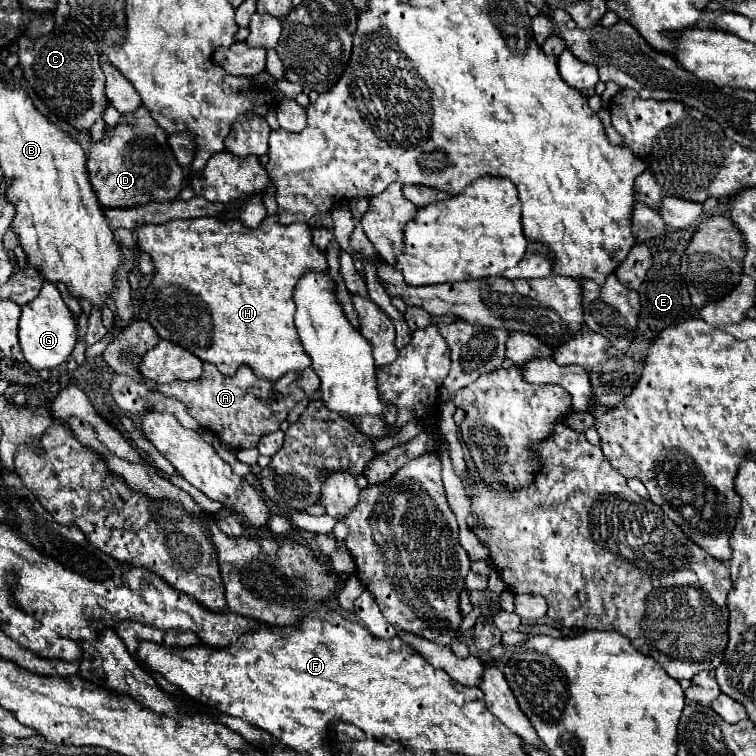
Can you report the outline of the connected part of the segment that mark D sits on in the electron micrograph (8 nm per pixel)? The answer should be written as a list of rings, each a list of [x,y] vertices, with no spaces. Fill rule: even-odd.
[[[145,107],[137,109],[137,113],[129,117],[129,121],[121,121],[113,131],[105,133],[99,143],[91,143],[87,171],[89,183],[103,207],[135,207],[151,201],[173,201],[179,197],[185,183],[185,171],[175,161],[171,147],[167,145],[167,135],[163,133],[163,129],[159,129],[157,123],[153,123],[153,117],[149,117],[149,111]]]

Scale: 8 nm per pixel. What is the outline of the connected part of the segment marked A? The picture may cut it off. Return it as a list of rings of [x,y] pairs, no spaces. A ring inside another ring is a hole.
[[[203,363],[203,375],[197,381],[177,381],[159,385],[161,393],[181,399],[189,407],[191,417],[195,417],[203,429],[215,433],[235,451],[251,449],[259,443],[263,435],[277,431],[281,421],[287,419],[293,403],[297,405],[301,399],[311,397],[311,393],[317,389],[319,377],[313,369],[287,373],[285,377],[281,377],[281,381],[269,381],[257,377],[245,365],[241,365],[241,369],[233,377],[225,377],[215,369],[215,365],[209,363]]]

